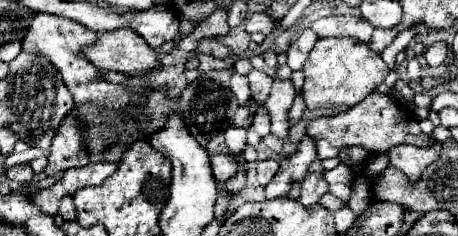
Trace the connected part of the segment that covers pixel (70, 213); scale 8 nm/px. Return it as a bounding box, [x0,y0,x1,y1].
[60,196,76,220]

